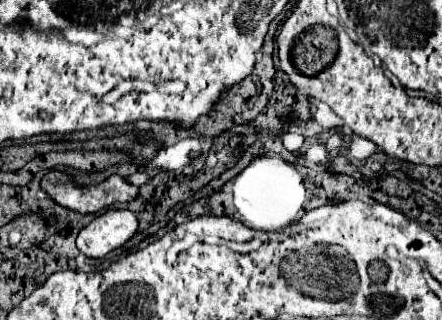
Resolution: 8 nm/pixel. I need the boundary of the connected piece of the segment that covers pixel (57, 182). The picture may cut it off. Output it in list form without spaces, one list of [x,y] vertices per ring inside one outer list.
[[[49,170],[41,178],[41,186],[57,204],[81,214],[99,212],[113,202],[129,202],[139,194],[137,186],[125,182],[117,174],[109,176],[101,184],[77,186],[71,174]]]

